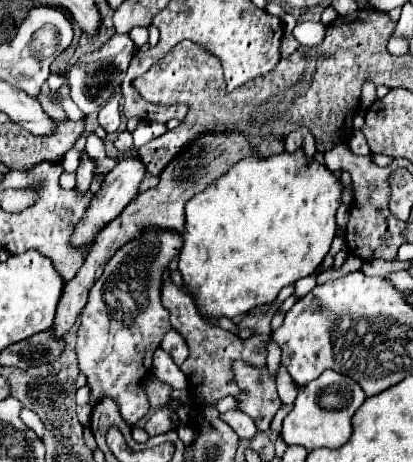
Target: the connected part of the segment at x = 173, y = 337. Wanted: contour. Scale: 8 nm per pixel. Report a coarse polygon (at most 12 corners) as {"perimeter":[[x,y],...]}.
{"perimeter":[[169,329],[161,347],[177,365],[187,359],[185,339],[175,329]]}

